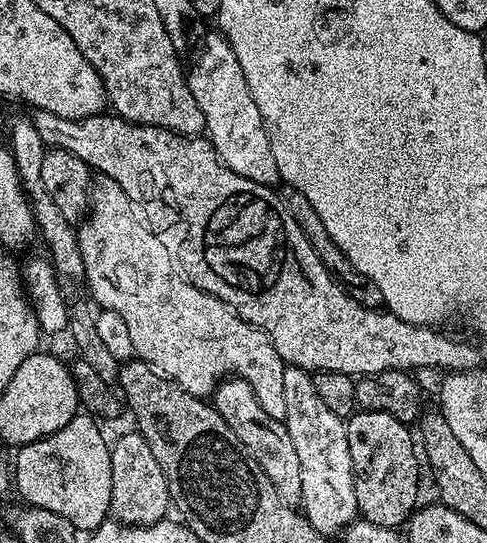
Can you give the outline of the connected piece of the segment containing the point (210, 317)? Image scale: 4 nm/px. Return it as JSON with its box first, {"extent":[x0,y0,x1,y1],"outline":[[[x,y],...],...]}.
{"extent":[77,177,288,420],"outline":[[[105,177],[99,178],[99,180],[99,183],[97,180],[91,186],[90,210],[85,216],[84,222],[77,228],[80,257],[84,257],[85,286],[87,288],[90,287],[90,295],[99,303],[97,306],[101,310],[120,313],[120,318],[128,325],[135,356],[141,362],[147,363],[149,367],[154,368],[158,374],[165,375],[167,379],[172,380],[176,386],[182,387],[188,393],[199,397],[213,396],[214,388],[227,377],[248,381],[248,385],[252,385],[252,389],[256,393],[260,405],[264,405],[264,413],[268,413],[268,417],[285,420],[288,401],[284,401],[284,373],[286,372],[287,364],[283,363],[280,353],[276,353],[274,342],[260,328],[253,327],[251,323],[243,321],[224,301],[220,301],[215,295],[204,293],[196,285],[188,282],[186,276],[178,270],[174,262],[174,256],[168,253],[164,241],[160,241],[160,237],[156,237],[156,233],[152,233],[152,225],[148,225],[148,217],[144,213],[144,209],[140,209],[140,205],[136,205],[136,201],[132,201],[132,197],[128,197],[128,193],[124,193],[124,189],[120,189],[120,185],[116,180]]]}

